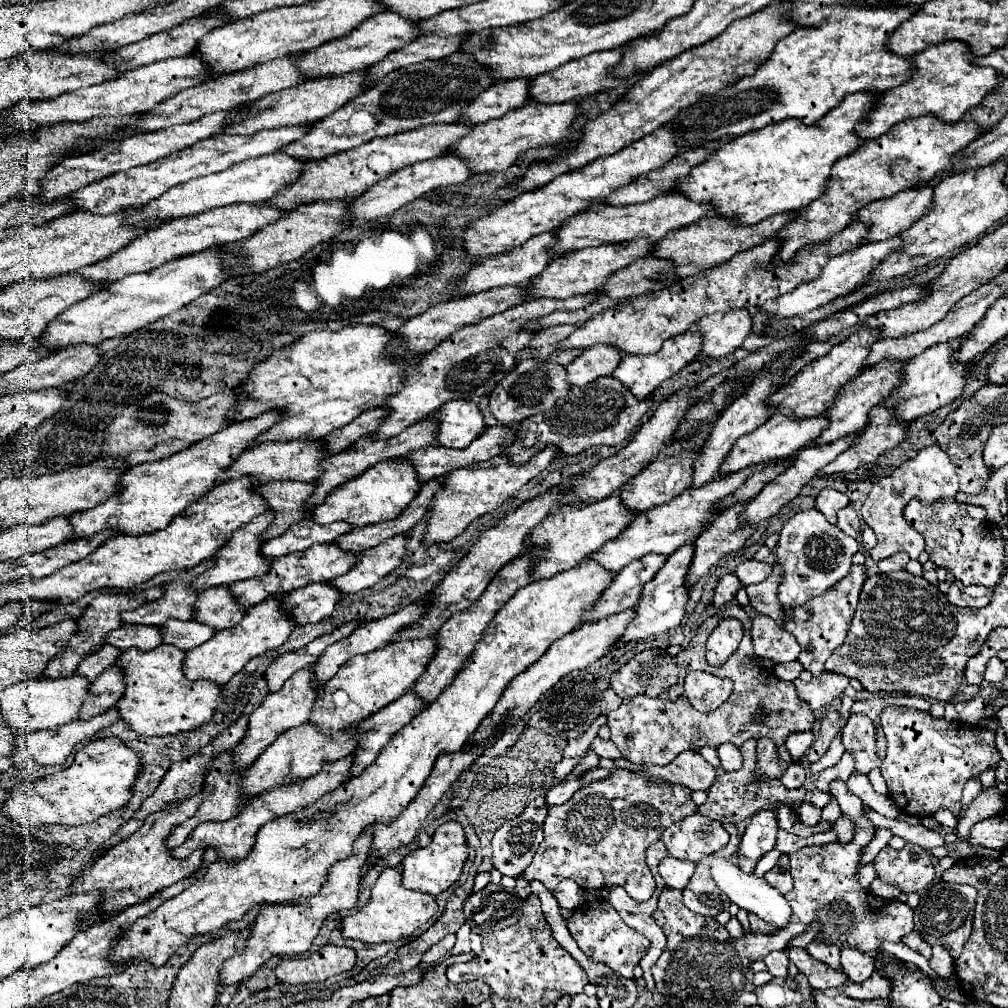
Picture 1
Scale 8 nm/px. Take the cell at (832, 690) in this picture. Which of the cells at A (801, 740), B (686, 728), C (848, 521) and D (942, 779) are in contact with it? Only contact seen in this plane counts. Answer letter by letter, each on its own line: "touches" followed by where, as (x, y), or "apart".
A: apart
B: touches (801, 696)
C: apart
D: apart

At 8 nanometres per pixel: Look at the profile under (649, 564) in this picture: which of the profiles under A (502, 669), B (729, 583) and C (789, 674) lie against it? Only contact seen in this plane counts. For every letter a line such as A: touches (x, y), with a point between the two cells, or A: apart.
A: touches (598, 600)
B: apart
C: apart

